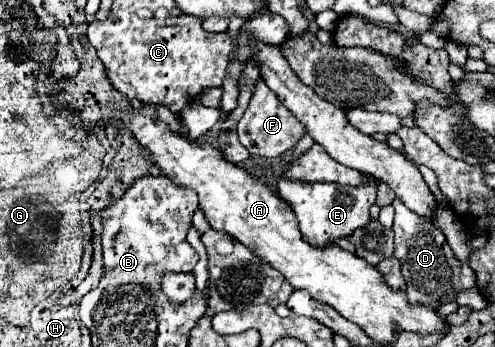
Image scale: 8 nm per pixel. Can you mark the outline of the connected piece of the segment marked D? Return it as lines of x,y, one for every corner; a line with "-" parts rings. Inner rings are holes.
400,199
394,201
394,209
394,257
402,263
406,295
412,305
424,303
432,309
438,309
442,303
454,301
460,291
476,285
476,273
470,269
468,263
462,263
454,257
450,245
446,243
446,237
436,227
432,227
428,219
414,215
408,207
400,203

